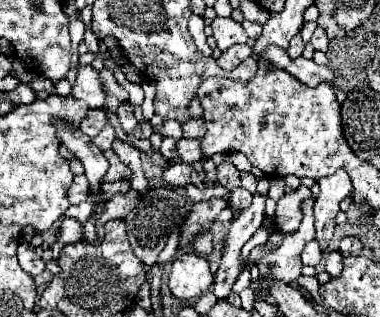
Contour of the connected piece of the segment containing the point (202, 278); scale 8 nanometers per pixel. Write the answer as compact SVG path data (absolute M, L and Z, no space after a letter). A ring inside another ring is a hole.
M195 252L181 254L173 260L169 274L169 290L179 300L191 300L203 296L213 284L209 262Z

